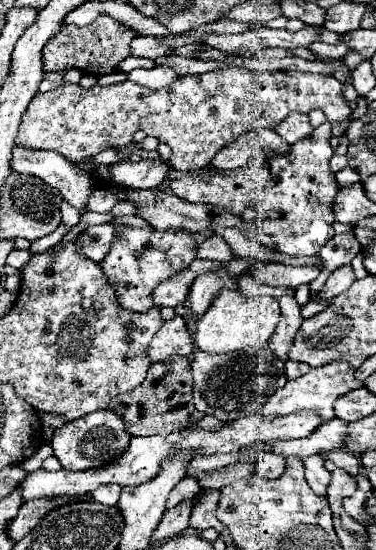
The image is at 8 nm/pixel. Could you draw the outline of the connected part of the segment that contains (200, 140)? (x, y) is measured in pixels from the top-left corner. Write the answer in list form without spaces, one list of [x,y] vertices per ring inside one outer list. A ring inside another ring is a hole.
[[[228,66],[204,74],[178,76],[170,86],[162,90],[150,90],[130,80],[114,86],[94,86],[90,90],[84,90],[78,84],[62,84],[46,94],[38,92],[32,98],[26,114],[22,116],[16,144],[34,150],[54,150],[66,156],[70,162],[78,162],[82,158],[100,154],[102,150],[126,146],[132,142],[134,132],[144,130],[148,136],[154,136],[172,148],[172,168],[198,170],[206,168],[216,152],[230,144],[236,136],[256,128],[274,128],[286,114],[308,114],[314,108],[320,108],[326,114],[328,122],[342,122],[352,112],[346,98],[342,96],[342,84],[336,78],[304,72],[254,72],[248,68]]]

